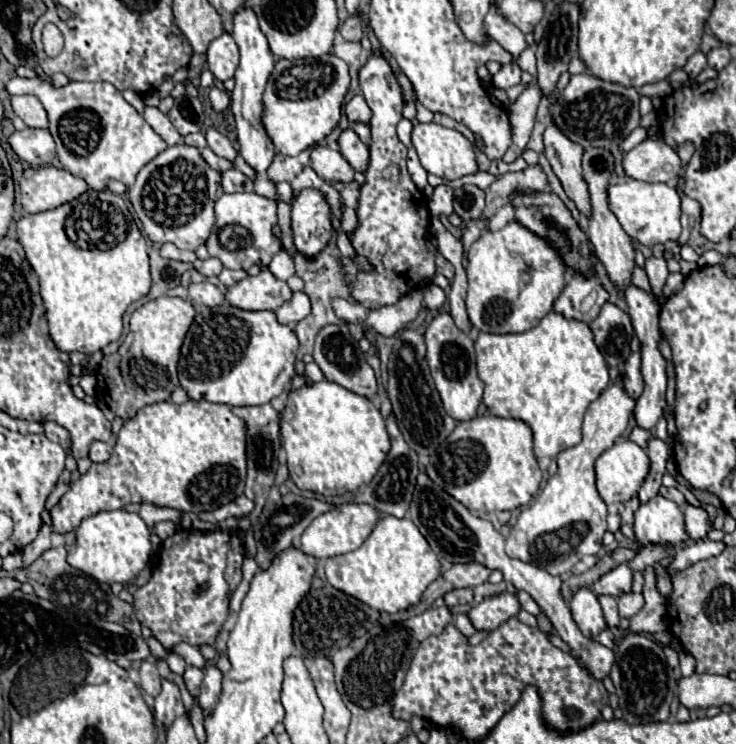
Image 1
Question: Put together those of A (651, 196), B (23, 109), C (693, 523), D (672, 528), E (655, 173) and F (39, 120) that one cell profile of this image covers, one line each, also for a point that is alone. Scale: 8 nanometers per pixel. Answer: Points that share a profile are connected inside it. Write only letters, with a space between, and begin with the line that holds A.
A
B F
C
D
E

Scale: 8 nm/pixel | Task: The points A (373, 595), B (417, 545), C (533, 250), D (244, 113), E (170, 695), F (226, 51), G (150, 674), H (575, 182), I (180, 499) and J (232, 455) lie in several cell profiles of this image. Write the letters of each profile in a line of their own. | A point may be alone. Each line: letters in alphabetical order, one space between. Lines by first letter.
A B
C
D
E
F
G
H
I J

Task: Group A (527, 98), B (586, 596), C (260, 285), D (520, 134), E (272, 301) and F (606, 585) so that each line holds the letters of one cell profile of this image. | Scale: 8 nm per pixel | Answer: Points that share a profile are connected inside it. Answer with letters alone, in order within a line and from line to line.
A D
B
C E
F

